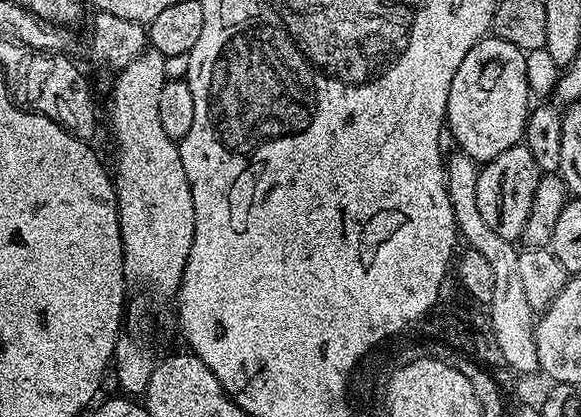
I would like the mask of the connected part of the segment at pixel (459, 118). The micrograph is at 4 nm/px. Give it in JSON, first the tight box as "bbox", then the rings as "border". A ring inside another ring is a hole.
{"bbox":[447,37,529,161],"border":[[[482,37],[469,55],[461,59],[461,67],[457,67],[457,75],[453,75],[447,96],[449,133],[472,161],[491,161],[501,155],[501,151],[524,140],[529,112],[527,97],[527,53],[500,37]]]}

